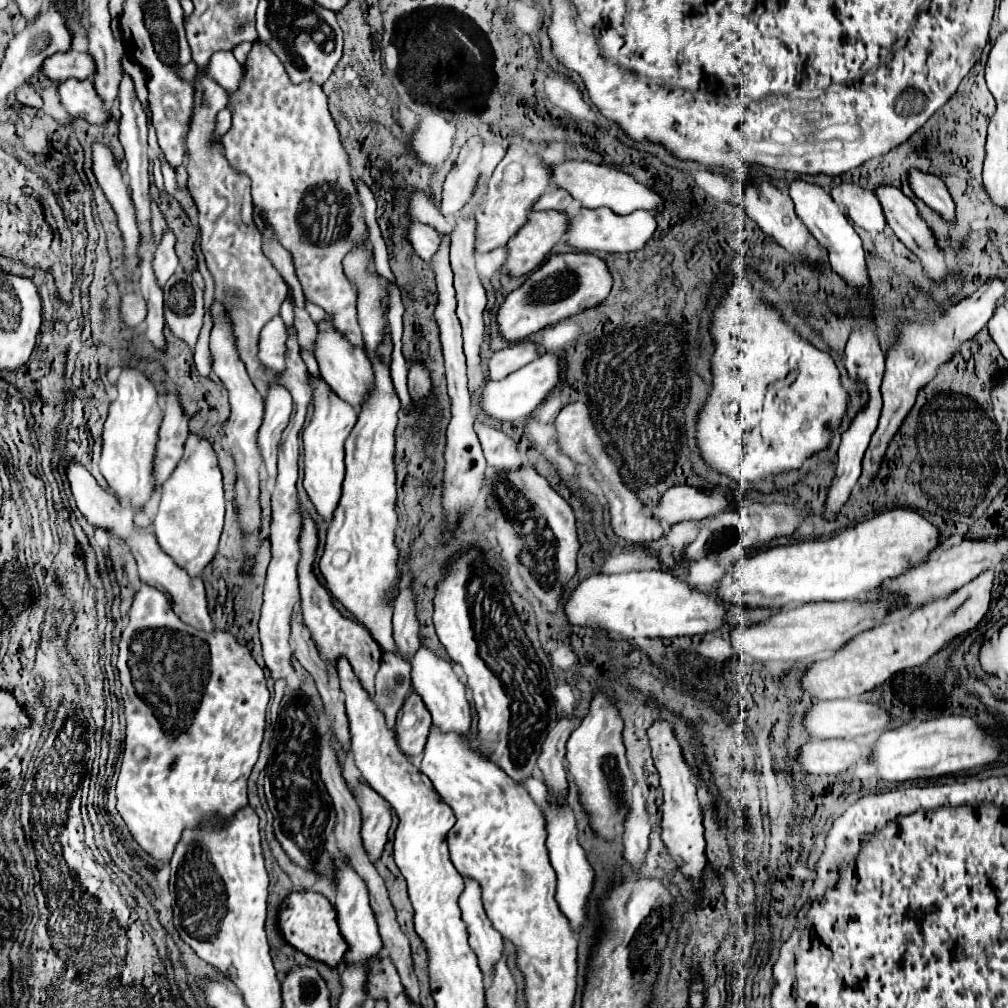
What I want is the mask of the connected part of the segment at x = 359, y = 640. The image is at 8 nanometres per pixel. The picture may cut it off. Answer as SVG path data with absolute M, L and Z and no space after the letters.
M299 509L301 513L301 535L299 535L299 549L301 549L301 559L299 559L299 591L301 591L301 613L303 613L303 625L309 629L311 633L311 641L317 645L319 653L327 659L327 663L331 667L337 665L339 657L345 657L349 661L349 665L353 667L353 673L357 675L357 679L361 681L363 689L373 695L373 681L375 681L375 673L379 669L381 663L381 647L377 645L377 641L369 635L369 631L361 625L357 625L351 619L345 619L331 603L331 597L327 593L327 589L323 589L323 585L319 583L317 575L313 573L313 561L315 561L315 553L317 553L317 545L319 545L319 529L317 523L313 521L313 517L309 513L305 513L303 509Z

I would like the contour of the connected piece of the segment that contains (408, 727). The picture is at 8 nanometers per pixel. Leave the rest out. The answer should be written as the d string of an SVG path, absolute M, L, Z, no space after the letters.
M411 693L397 715L397 743L413 761L421 759L431 729L431 717L417 693Z

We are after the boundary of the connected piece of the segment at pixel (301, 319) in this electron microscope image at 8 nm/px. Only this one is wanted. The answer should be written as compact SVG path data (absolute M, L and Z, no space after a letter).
M291 287L287 291L287 295L289 295L291 305L293 305L293 311L295 311L295 327L297 327L297 335L299 335L299 345L313 351L315 349L315 337L317 337L315 323L313 323L313 319L309 317L309 313L305 309L299 309L293 303L293 289Z

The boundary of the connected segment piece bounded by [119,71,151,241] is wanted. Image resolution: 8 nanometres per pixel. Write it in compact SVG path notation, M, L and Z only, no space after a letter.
M121 71L121 73L123 73L123 77L121 77L121 83L119 83L119 101L121 101L119 139L121 139L121 145L125 149L129 189L131 189L133 203L137 207L137 221L139 221L143 237L149 241L151 239L151 225L149 225L149 217L151 217L149 201L151 201L151 197L149 197L149 173L147 173L147 167L149 167L149 159L147 159L147 117L145 117L145 111L141 107L141 101L137 99L137 91L135 91L133 79L125 71Z

